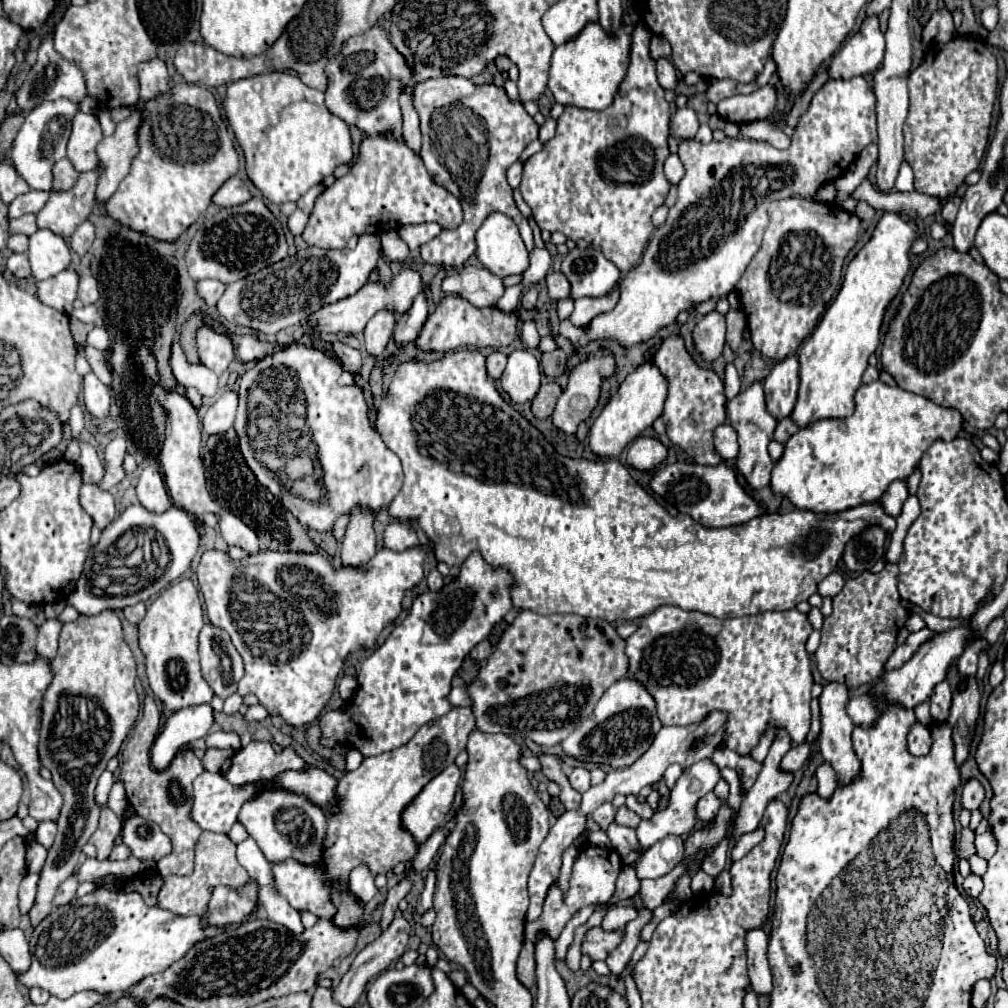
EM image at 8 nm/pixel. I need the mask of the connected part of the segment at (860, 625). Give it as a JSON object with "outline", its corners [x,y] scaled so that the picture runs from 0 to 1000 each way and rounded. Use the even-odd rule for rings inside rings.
{"outline":[[[879,560],[873,569],[863,569],[855,567],[849,573],[839,575],[835,587],[827,591],[827,607],[825,611],[817,613],[815,621],[815,637],[810,645],[810,661],[819,677],[835,677],[841,683],[851,683],[875,669],[875,661],[881,655],[881,651],[889,643],[889,629],[897,621],[899,613],[903,611],[903,605],[899,605],[893,599],[893,589],[889,585],[891,579],[891,562],[889,560]]]}

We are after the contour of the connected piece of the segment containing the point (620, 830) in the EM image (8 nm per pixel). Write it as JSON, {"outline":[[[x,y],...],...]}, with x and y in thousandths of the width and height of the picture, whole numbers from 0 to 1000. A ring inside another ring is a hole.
{"outline":[[[607,815],[603,819],[601,827],[603,827],[605,835],[607,835],[607,841],[613,843],[615,849],[623,849],[625,845],[635,845],[635,847],[641,845],[641,841],[635,839],[629,821],[619,821],[619,819],[613,819],[613,817]]]}

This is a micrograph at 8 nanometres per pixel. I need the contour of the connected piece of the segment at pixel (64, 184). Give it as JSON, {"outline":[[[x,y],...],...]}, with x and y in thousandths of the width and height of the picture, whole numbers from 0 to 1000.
{"outline":[[[60,157],[52,167],[52,175],[54,175],[52,188],[65,190],[75,183],[75,179],[79,177],[79,171],[71,165],[71,161],[67,157]]]}

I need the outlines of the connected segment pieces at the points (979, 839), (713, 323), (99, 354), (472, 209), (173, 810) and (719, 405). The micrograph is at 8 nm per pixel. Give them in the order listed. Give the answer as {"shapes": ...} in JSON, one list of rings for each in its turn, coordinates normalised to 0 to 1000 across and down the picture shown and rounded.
{"shapes":[[[[976,825],[976,827],[968,827],[968,847],[976,853],[982,853],[988,845],[988,833],[984,829],[984,825]]],[[[702,310],[687,327],[687,337],[698,359],[708,359],[716,353],[720,341],[720,317],[716,312]]],[[[85,342],[84,345],[85,356],[90,363],[93,371],[106,383],[111,380],[111,372],[104,360],[104,353],[101,348]]],[[[456,75],[427,77],[413,83],[411,107],[417,115],[417,129],[419,129],[417,157],[427,175],[431,177],[431,181],[442,187],[446,192],[450,192],[460,208],[460,218],[454,226],[438,228],[433,236],[429,236],[425,242],[419,244],[419,258],[440,266],[452,266],[452,268],[458,266],[460,260],[472,248],[470,240],[472,228],[488,210],[498,210],[506,214],[516,226],[524,250],[528,250],[530,248],[528,226],[512,206],[508,187],[502,179],[502,169],[516,157],[520,147],[530,137],[534,137],[536,127],[530,121],[530,117],[518,107],[516,101],[506,101],[500,87],[492,87],[490,83],[472,85],[464,77]]],[[[145,690],[141,712],[137,714],[129,734],[123,738],[117,774],[123,778],[127,796],[135,804],[135,808],[159,817],[161,825],[167,827],[171,833],[171,839],[173,839],[171,847],[157,855],[157,859],[155,859],[157,867],[159,869],[167,869],[167,867],[185,869],[185,867],[190,867],[192,837],[200,827],[196,817],[190,817],[190,813],[187,810],[187,806],[190,802],[190,776],[194,770],[198,770],[202,766],[202,762],[190,744],[179,744],[165,764],[157,766],[155,762],[151,762],[149,744],[151,744],[151,738],[157,730],[157,716],[159,716],[157,700],[153,698],[153,694],[149,690]]],[[[675,333],[659,337],[653,351],[649,353],[649,359],[661,373],[665,383],[663,397],[657,409],[657,415],[663,417],[661,421],[663,435],[667,437],[667,440],[681,446],[681,450],[687,452],[692,460],[704,460],[704,462],[714,460],[716,454],[708,446],[706,429],[720,417],[720,393],[716,377],[708,367],[698,367],[685,355]]]]}

